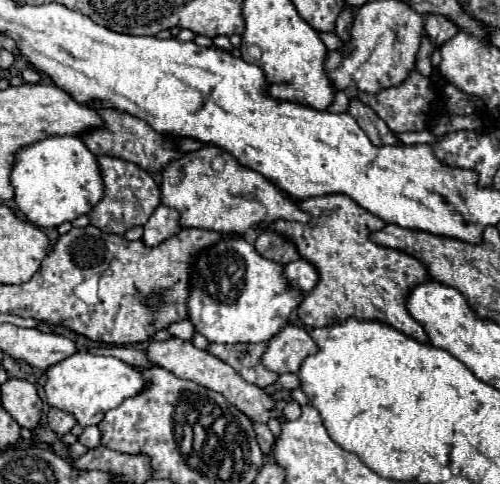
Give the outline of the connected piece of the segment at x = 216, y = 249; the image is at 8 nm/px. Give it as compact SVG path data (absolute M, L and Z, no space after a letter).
M240 235L232 239L222 239L214 247L206 249L194 265L194 275L190 281L190 321L200 335L204 335L212 343L262 343L270 341L276 333L284 329L290 321L290 313L298 309L304 293L300 289L292 289L288 279L284 277L284 265L276 265L256 253L256 249L246 243Z

